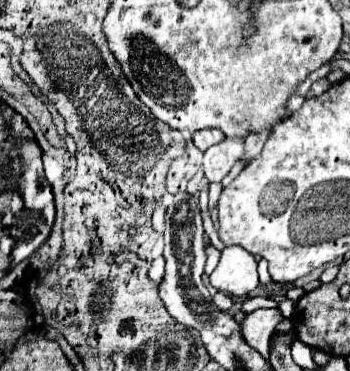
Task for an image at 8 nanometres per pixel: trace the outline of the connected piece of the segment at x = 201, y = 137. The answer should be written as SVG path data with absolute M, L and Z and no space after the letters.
M202 129L202 131L196 131L194 133L194 145L200 151L206 151L210 145L220 143L222 139L224 139L224 133L218 131L218 129Z

